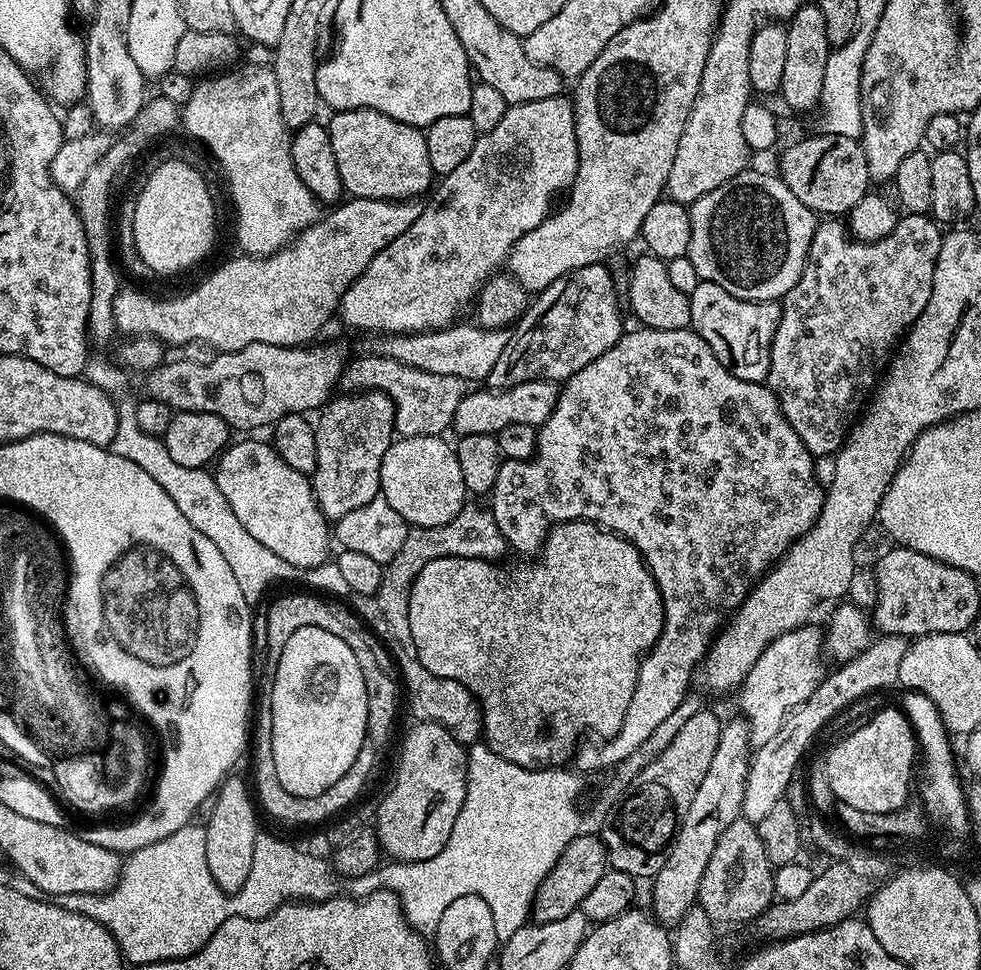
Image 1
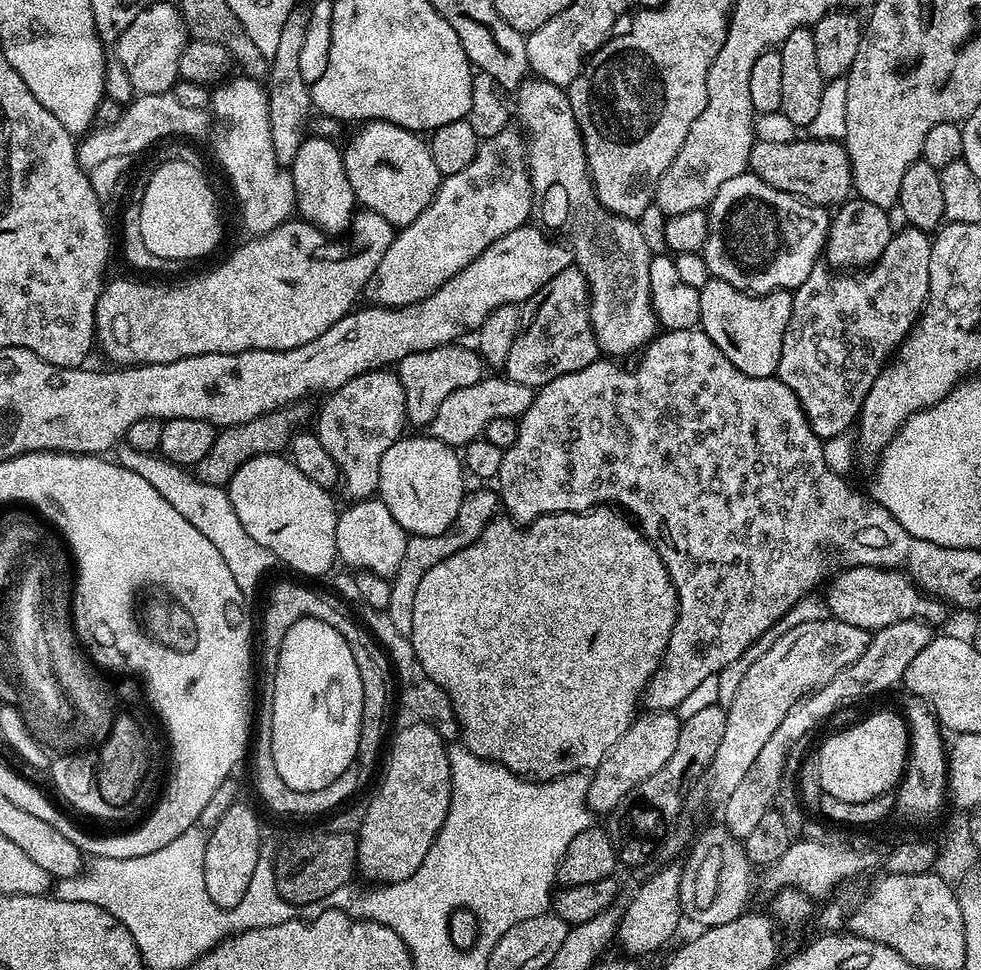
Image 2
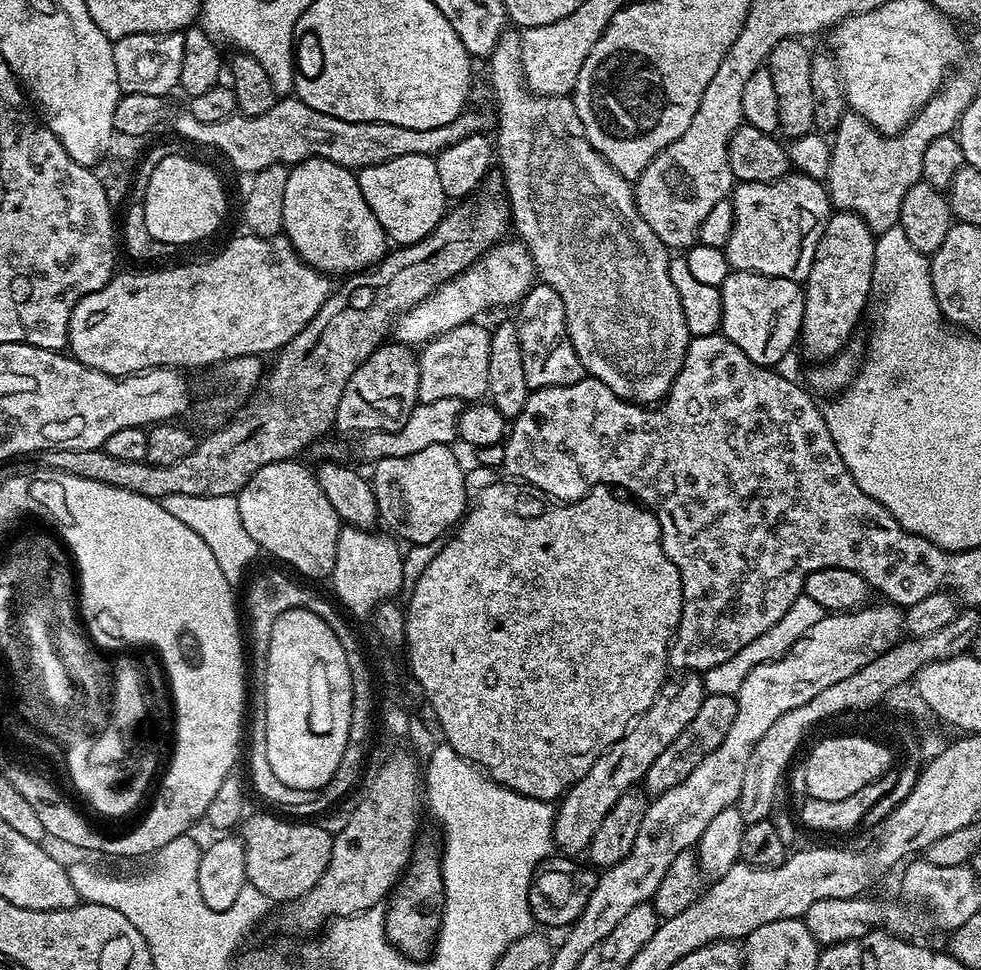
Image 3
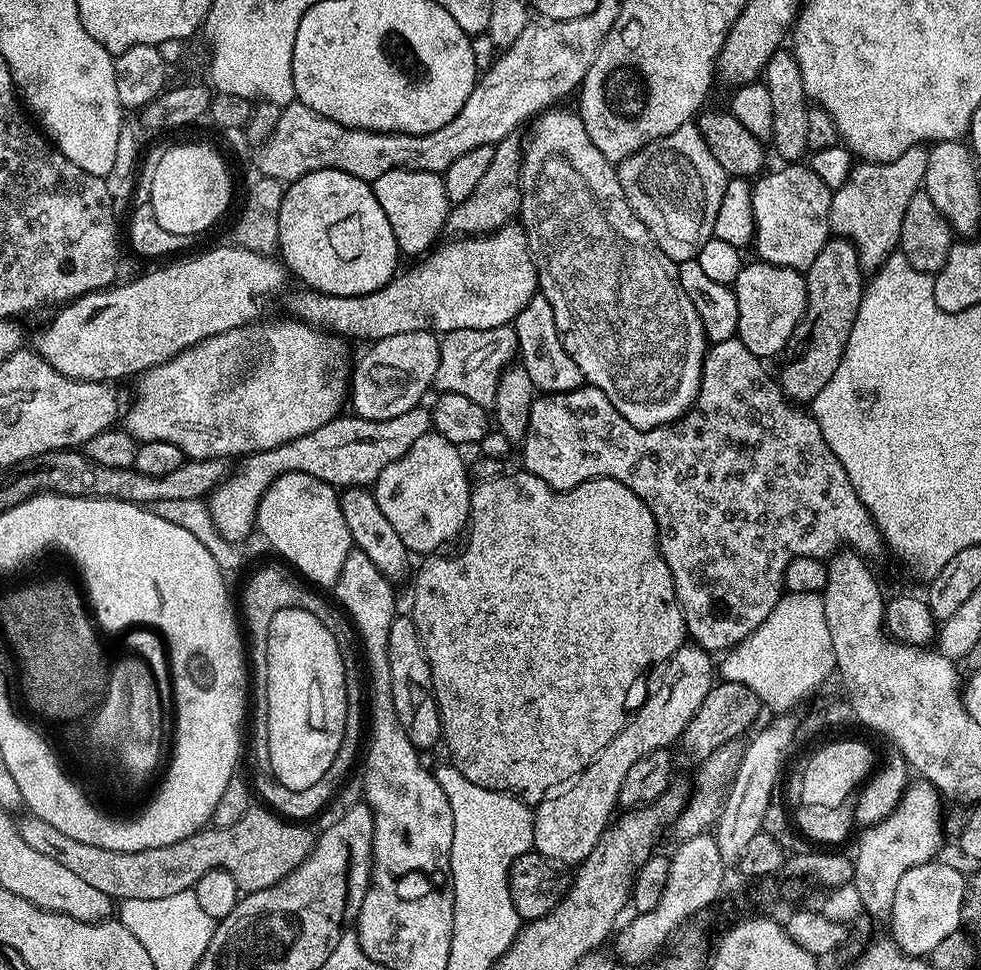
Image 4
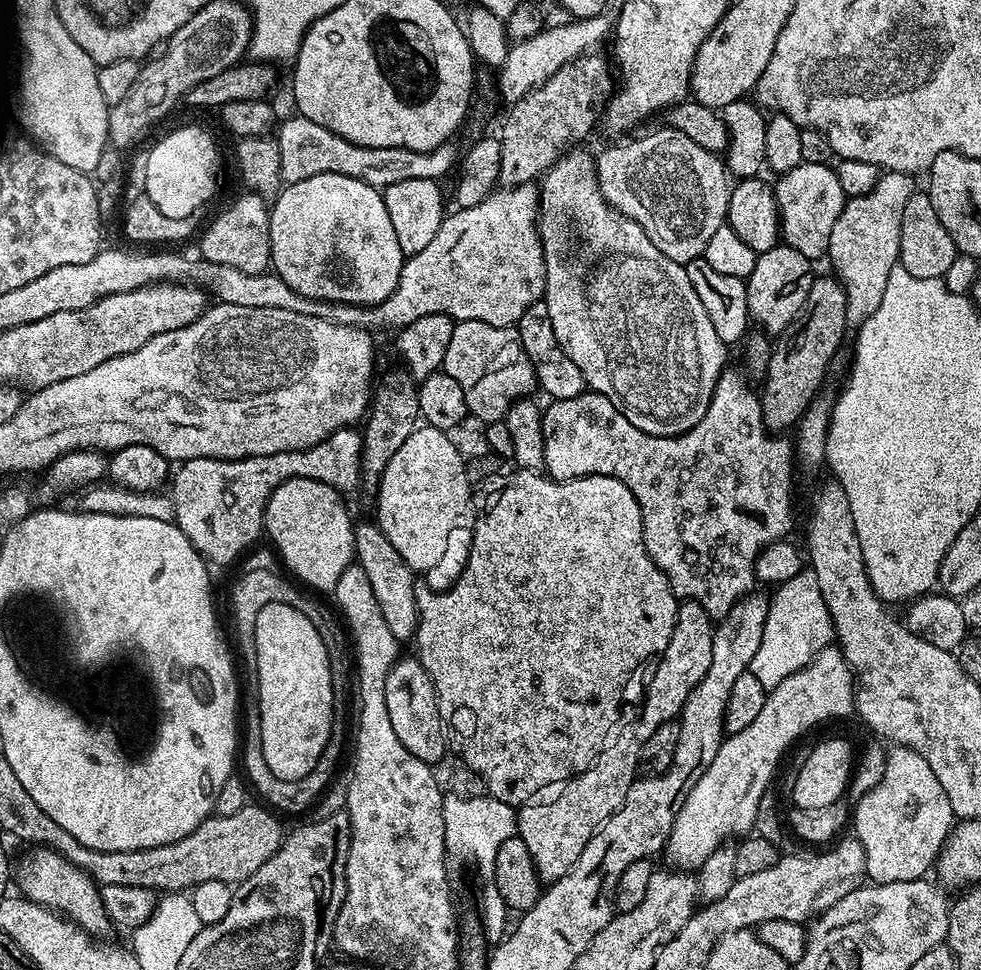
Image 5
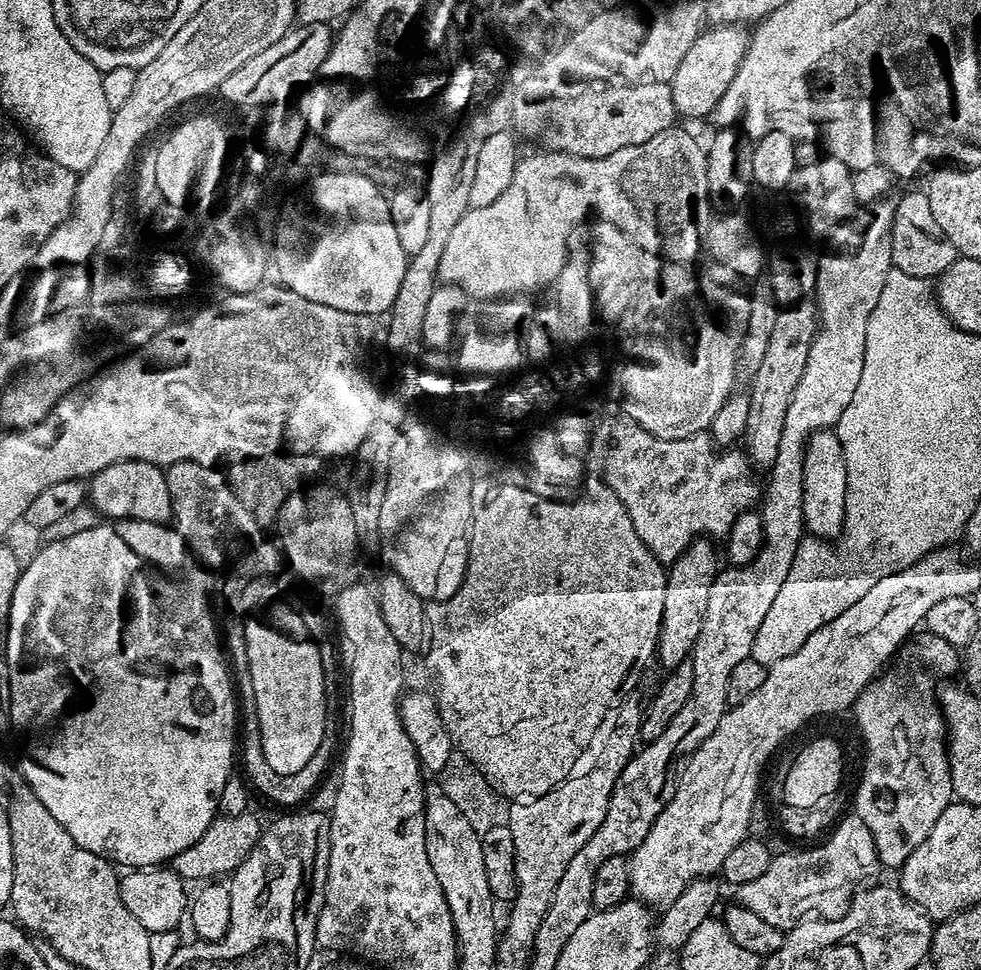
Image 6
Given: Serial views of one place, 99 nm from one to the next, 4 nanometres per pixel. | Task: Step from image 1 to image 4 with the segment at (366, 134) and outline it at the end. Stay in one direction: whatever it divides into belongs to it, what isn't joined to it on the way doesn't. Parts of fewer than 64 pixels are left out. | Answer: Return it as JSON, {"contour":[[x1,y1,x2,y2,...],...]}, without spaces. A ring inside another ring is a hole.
{"contour":[[395,168,382,174,382,178,371,181,371,186,374,198,378,198,378,206,382,206,390,222,390,230,394,230,396,245,401,253,405,257,423,257,441,239,440,231,443,233,448,223,450,203,443,175,438,172]]}

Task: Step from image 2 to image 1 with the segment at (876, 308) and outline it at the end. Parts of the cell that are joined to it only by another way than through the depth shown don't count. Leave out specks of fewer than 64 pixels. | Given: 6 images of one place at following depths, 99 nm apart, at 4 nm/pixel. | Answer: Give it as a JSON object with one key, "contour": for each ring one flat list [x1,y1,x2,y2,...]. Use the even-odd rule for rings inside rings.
{"contour":[[928,214,923,216,901,215,894,230,890,234,886,234,886,238,875,240,872,244,865,244,864,241,853,238,839,219,824,218,817,223,802,274,794,287,782,297,780,321,770,350,770,366,766,381,767,387,771,388,772,393,776,395,776,401,780,403,784,417,788,419,790,426,804,443,805,450,811,452,813,457,832,456,843,445,854,421,861,415,870,393,875,389,882,375,882,369,889,363,894,349,901,343,902,337,912,327,912,323,923,314,924,308,930,302,932,283,934,282,934,266,938,258,941,239,941,225,937,224]]}

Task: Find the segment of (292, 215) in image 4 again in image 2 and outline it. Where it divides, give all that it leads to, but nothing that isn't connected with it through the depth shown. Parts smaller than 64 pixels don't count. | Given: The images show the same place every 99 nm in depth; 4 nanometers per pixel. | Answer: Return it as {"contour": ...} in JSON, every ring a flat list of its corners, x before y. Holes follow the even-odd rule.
{"contour":[[309,135,298,146,298,154,294,154,294,162,290,166,299,215,325,234,347,233,358,208,350,178,346,178,341,149,338,144,336,148,336,143,332,138]]}

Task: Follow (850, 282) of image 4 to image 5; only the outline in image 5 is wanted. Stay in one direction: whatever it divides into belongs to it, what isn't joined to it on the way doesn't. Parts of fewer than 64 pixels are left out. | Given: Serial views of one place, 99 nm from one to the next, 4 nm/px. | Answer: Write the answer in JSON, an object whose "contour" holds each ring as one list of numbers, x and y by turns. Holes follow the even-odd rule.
{"contour":[[817,275,810,286,810,294,804,303,803,315,792,321,792,325,785,332,779,333,777,342,771,349,771,356,768,362,768,369,762,377,764,389,759,389,760,405,764,415,764,426,773,433,780,434,785,430,791,429,793,425,803,416,805,409,812,404,817,397,820,383,824,380,824,375,828,372,828,366,836,354,836,347,844,338,846,331,846,294,844,287,840,285,835,275,828,276]]}

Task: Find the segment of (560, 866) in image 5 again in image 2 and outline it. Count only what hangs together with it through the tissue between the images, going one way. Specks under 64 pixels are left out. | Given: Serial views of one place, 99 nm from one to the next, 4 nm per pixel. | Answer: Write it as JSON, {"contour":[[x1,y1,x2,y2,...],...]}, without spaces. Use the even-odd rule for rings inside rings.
{"contour":[[649,711,648,716,641,715,632,721,624,737,605,756,604,761,591,773,588,781,588,806,593,813,608,812,611,808,619,809,625,798,650,774,662,770,666,766,670,754,674,754,674,746,678,746,681,717,676,717,675,711]]}

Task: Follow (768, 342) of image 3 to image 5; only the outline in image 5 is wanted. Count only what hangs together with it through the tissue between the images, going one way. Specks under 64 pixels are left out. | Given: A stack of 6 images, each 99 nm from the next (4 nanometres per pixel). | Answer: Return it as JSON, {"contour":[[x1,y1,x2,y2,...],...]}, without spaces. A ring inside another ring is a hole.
{"contour":[[777,243,776,247,766,250,757,255,754,262,754,270,746,281,748,286,748,314,753,321,761,324,759,326,765,333,779,334,785,332,792,325,792,321,803,313,804,303,810,294,810,286,814,279,813,261,807,260,798,250,794,250,789,244]]}

